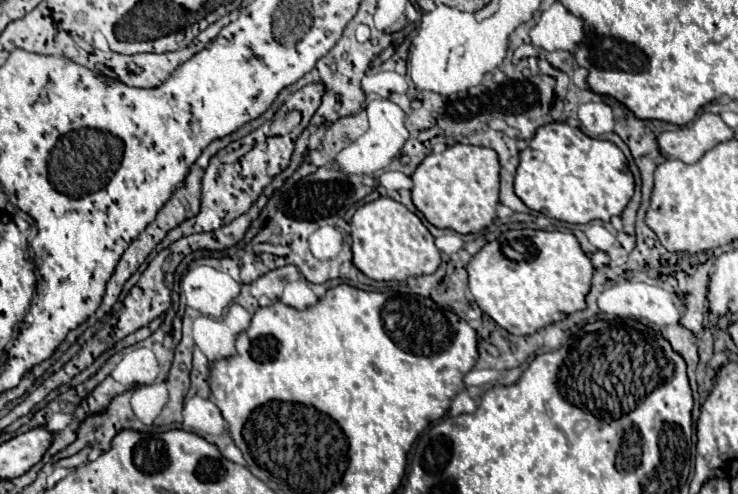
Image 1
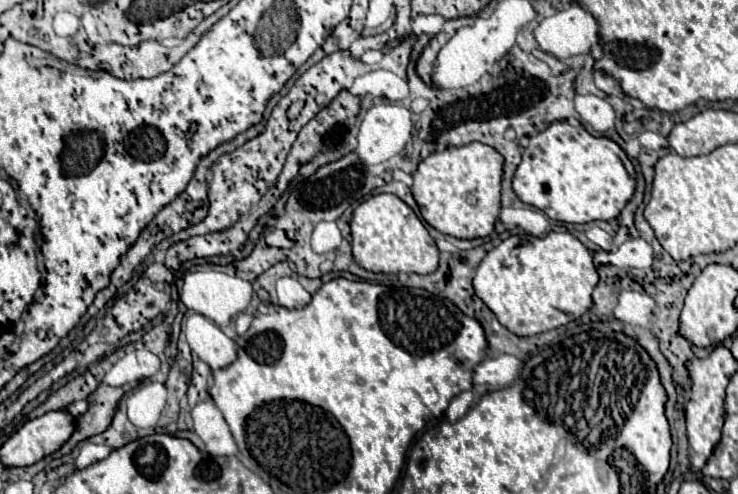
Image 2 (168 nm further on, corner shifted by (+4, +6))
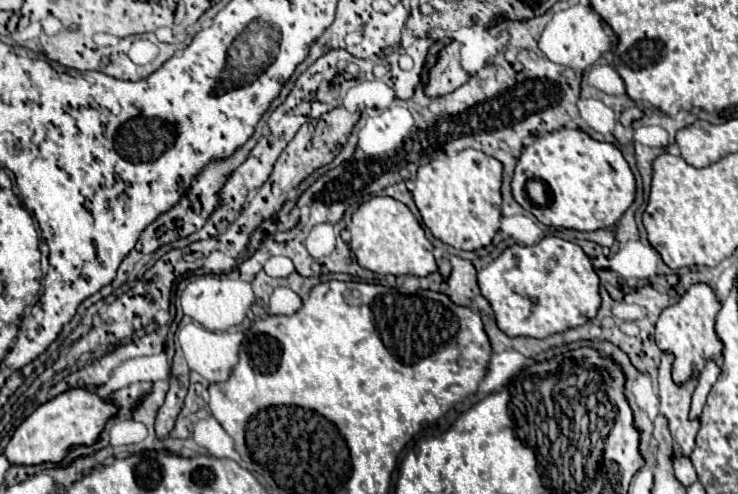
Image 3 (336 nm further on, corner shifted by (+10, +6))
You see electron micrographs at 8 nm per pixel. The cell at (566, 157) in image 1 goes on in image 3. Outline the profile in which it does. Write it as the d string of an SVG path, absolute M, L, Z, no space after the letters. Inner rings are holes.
M562 128L524 148L514 172L512 192L514 200L546 226L594 232L614 226L630 208L636 196L636 180L616 146L598 142L582 130Z

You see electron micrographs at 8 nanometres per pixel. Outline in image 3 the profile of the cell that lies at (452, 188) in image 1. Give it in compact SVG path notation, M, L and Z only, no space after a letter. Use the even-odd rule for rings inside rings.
M462 150L448 160L432 160L418 168L412 196L434 238L442 242L468 242L470 250L476 250L490 246L494 234L500 230L500 186L502 164L496 158L478 150Z

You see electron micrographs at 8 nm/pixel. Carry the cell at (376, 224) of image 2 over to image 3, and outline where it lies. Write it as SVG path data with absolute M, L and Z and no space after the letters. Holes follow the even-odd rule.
M374 196L364 202L352 216L348 230L352 232L350 248L356 254L356 260L362 268L368 268L376 274L412 274L428 276L436 272L436 262L432 256L432 244L424 234L424 228L416 216L402 202L390 196Z

